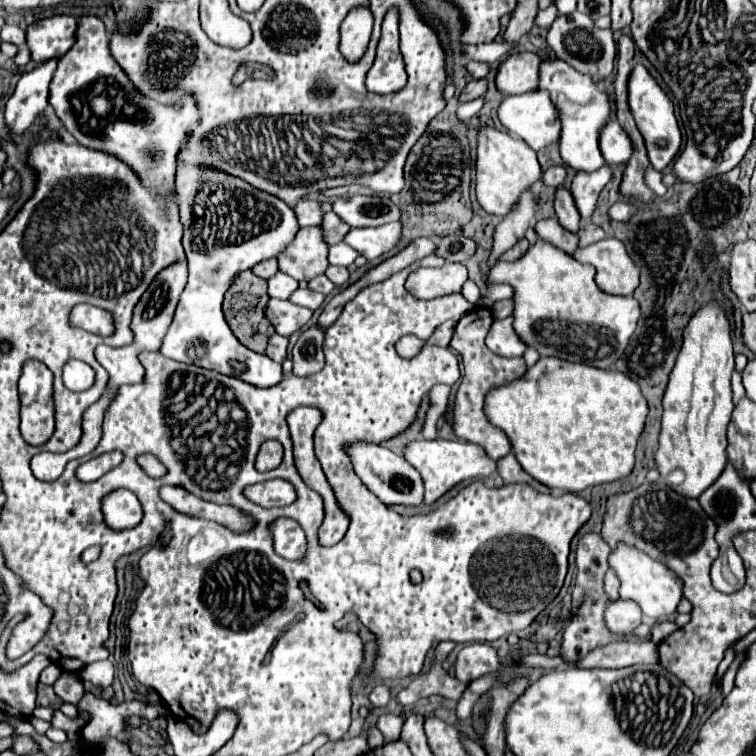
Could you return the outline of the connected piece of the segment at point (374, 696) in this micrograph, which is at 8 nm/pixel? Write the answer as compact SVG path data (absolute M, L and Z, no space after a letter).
M379 683L369 695L369 701L375 705L375 707L383 707L389 703L389 687Z

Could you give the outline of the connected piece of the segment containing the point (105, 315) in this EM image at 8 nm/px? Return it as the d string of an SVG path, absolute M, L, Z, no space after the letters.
M77 305L75 311L71 311L71 323L101 337L109 337L115 333L113 313L95 305Z

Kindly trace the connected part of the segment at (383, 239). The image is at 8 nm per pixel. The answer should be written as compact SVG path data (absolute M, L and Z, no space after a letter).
M387 223L383 227L367 227L367 229L351 229L343 239L349 247L353 247L359 255L373 261L379 255L391 251L401 235L401 223Z

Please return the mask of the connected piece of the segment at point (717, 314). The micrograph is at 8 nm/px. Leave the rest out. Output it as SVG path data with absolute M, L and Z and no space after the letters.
M715 303L699 309L683 331L683 345L663 395L663 419L655 463L661 479L681 495L699 497L727 463L727 425L733 413L731 375L735 369L729 321Z

